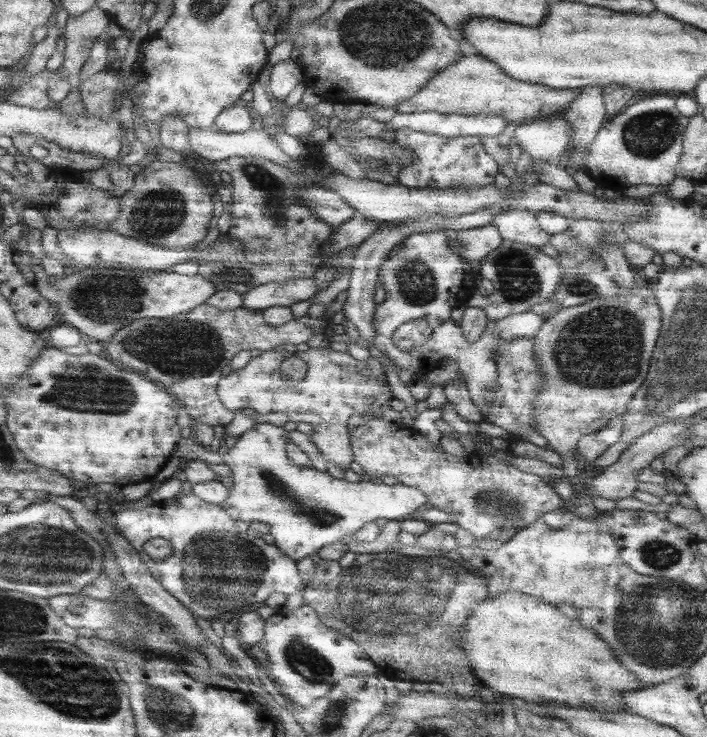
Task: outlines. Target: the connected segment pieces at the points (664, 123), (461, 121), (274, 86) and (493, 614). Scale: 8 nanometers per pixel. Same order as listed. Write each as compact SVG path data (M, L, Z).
M653 94L628 105L625 110L603 125L587 150L584 170L598 184L618 189L621 192L630 186L664 186L672 183L675 170L683 151L683 136L688 117L676 109L674 98L666 94Z
M439 112L398 113L392 122L393 129L411 128L416 132L435 133L436 136L490 136L506 128L507 120L501 114L440 114Z
M296 58L274 65L270 83L274 98L288 98L302 82L305 83L305 70Z
M501 592L496 598L488 596L474 608L466 624L463 624L461 636L468 664L481 685L493 692L510 694L514 698L536 702L537 705L546 706L554 702L570 708L593 709L596 712L629 711L623 694L644 688L636 675L632 676L633 672L622 668L612 648L608 648L608 644L604 644L604 640L600 640L596 632L582 626L576 618L569 619L558 607L542 604L522 593Z

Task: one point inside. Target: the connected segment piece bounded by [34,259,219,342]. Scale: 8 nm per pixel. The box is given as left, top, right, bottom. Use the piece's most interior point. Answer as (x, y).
(100, 301)

